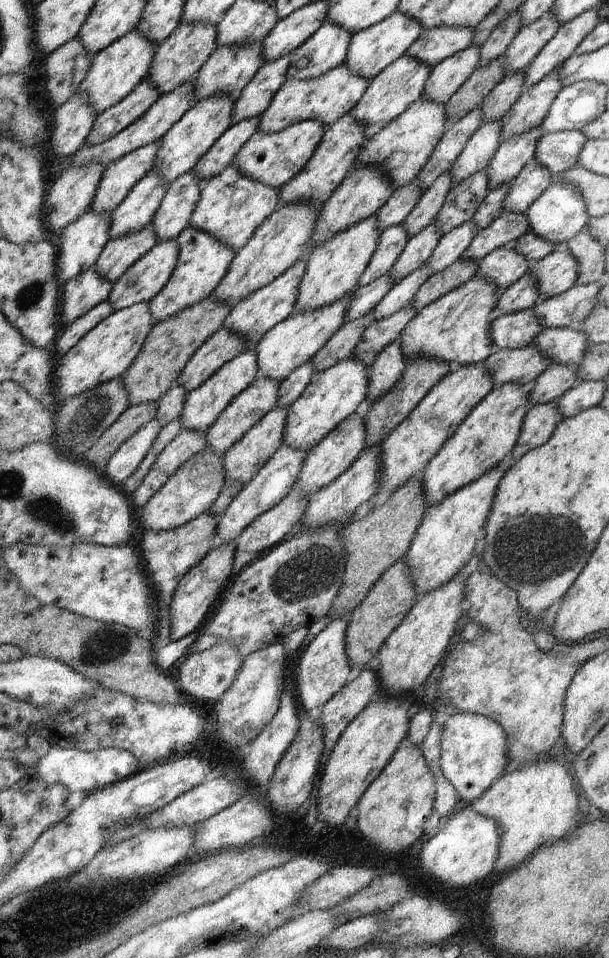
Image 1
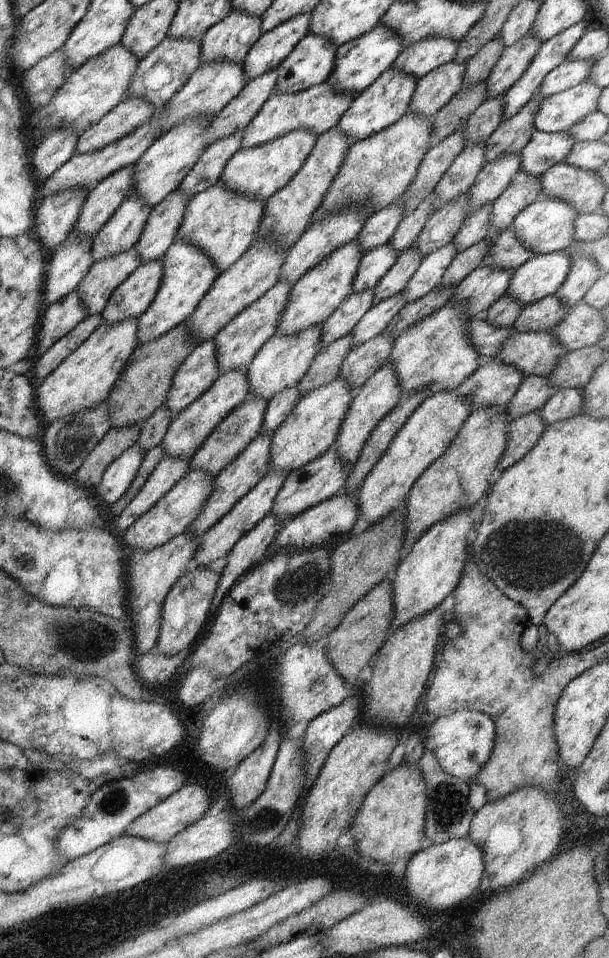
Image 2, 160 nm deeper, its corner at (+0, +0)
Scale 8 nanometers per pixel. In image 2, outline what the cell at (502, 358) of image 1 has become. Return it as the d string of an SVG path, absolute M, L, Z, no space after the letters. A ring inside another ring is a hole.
M489 358L482 361L474 374L465 378L455 394L470 400L474 411L480 407L502 407L516 394L523 380L515 367Z

